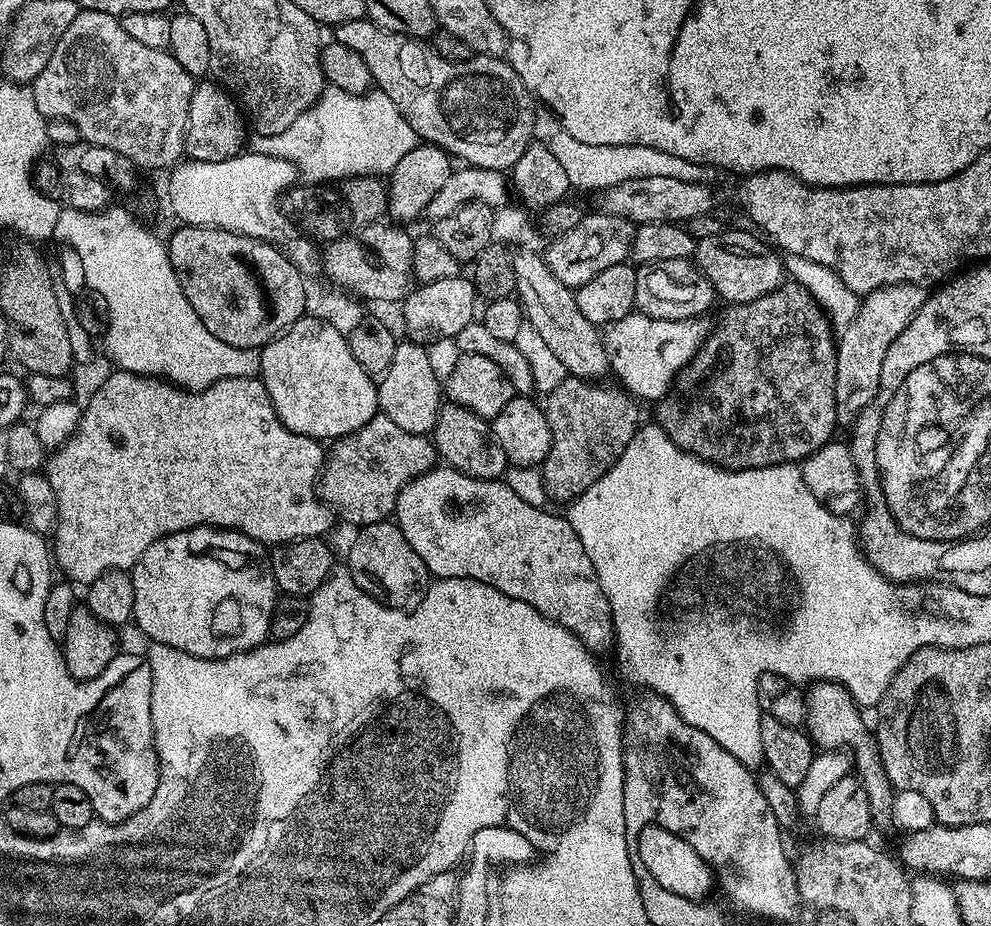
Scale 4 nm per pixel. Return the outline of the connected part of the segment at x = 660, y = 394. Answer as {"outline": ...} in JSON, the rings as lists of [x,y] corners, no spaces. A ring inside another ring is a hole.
{"outline":[[[638,310],[607,325],[602,339],[611,375],[616,375],[621,380],[623,391],[637,401],[665,399],[672,379],[691,362],[696,352],[696,332],[692,327],[687,320],[659,320],[644,316]]]}

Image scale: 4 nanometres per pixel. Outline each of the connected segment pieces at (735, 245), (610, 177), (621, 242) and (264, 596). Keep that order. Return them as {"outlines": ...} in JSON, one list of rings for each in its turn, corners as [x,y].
{"outlines":[[[[723,230],[717,236],[708,237],[697,243],[694,263],[699,268],[700,273],[714,286],[717,297],[721,301],[725,300],[723,302],[725,305],[749,304],[766,294],[770,294],[773,290],[779,288],[781,284],[785,283],[786,280],[783,259],[773,247],[770,247],[767,243],[764,244],[748,232]]],[[[556,130],[550,137],[550,143],[554,158],[558,158],[569,185],[591,194],[599,194],[605,188],[618,186],[618,182],[630,182],[634,178],[678,178],[678,182],[695,184],[704,184],[706,180],[707,171],[697,169],[698,165],[694,162],[686,162],[686,158],[674,158],[674,154],[666,154],[650,146],[590,146],[590,142],[578,142],[578,138],[570,138],[570,134],[563,130]]],[[[599,210],[581,215],[578,226],[568,230],[566,234],[555,237],[546,251],[546,259],[554,278],[561,280],[567,288],[581,288],[594,274],[602,274],[602,270],[615,264],[623,264],[629,259],[632,240],[636,237],[637,225],[631,220],[623,220]]],[[[207,526],[187,528],[181,532],[171,532],[169,536],[161,536],[160,539],[150,545],[146,550],[146,554],[142,554],[142,558],[138,558],[138,562],[130,570],[130,575],[134,588],[132,620],[149,636],[147,639],[151,643],[174,646],[174,650],[182,650],[186,654],[194,654],[194,658],[225,660],[226,657],[233,656],[239,652],[248,652],[269,639],[270,618],[278,599],[278,589],[272,573],[272,561],[265,545],[259,544],[257,540],[251,540],[248,536],[243,536],[240,532],[234,532],[227,528],[210,528]]]]}

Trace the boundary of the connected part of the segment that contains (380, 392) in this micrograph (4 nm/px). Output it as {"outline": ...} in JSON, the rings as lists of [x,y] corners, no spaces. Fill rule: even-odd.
{"outline":[[[401,339],[396,345],[394,362],[390,362],[384,375],[379,377],[376,390],[376,402],[382,415],[402,426],[402,430],[419,436],[431,433],[442,403],[442,380],[436,377],[436,368],[424,348],[427,347],[423,343]]]}

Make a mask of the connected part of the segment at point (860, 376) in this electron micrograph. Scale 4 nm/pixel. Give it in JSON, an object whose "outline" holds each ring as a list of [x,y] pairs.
{"outline":[[[885,284],[884,287],[867,293],[861,299],[856,316],[850,323],[843,325],[836,345],[836,415],[839,423],[851,425],[857,412],[878,394],[882,366],[886,362],[886,354],[890,346],[906,330],[906,326],[920,307],[926,303],[930,292],[924,284]]]}

